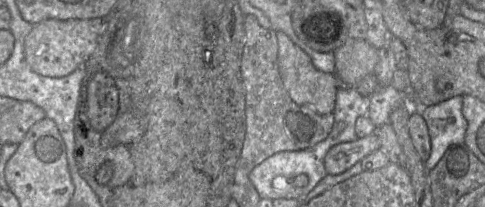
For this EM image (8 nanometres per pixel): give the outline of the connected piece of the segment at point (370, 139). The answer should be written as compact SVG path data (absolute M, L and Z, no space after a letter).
M377 130L374 134L358 138L353 142L333 146L324 158L324 167L329 175L339 175L356 163L361 162L368 154L379 149L380 142Z

